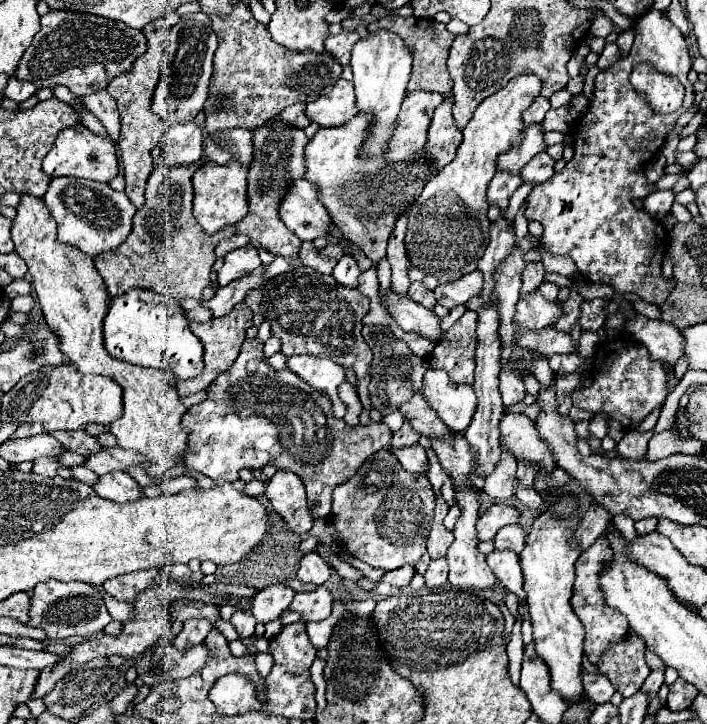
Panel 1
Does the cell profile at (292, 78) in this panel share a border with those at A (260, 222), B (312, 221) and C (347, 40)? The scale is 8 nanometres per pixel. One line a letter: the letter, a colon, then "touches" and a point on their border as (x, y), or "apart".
A: touches (262, 123)
B: apart
C: touches (334, 58)

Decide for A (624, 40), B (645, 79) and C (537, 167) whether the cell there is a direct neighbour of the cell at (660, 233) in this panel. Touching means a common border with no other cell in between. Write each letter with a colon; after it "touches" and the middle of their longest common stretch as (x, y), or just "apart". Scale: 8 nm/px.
A: touches (632, 44)
B: touches (660, 73)
C: touches (545, 180)

